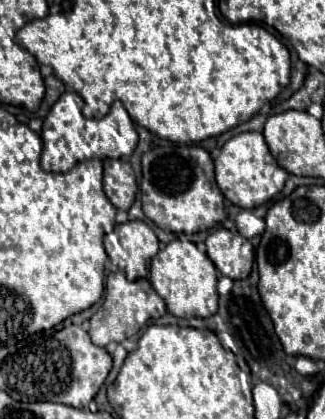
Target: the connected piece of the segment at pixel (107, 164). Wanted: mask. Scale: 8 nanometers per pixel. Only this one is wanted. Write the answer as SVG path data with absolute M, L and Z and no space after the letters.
M104 159L104 193L116 209L128 211L134 203L138 183L134 171L124 159Z

